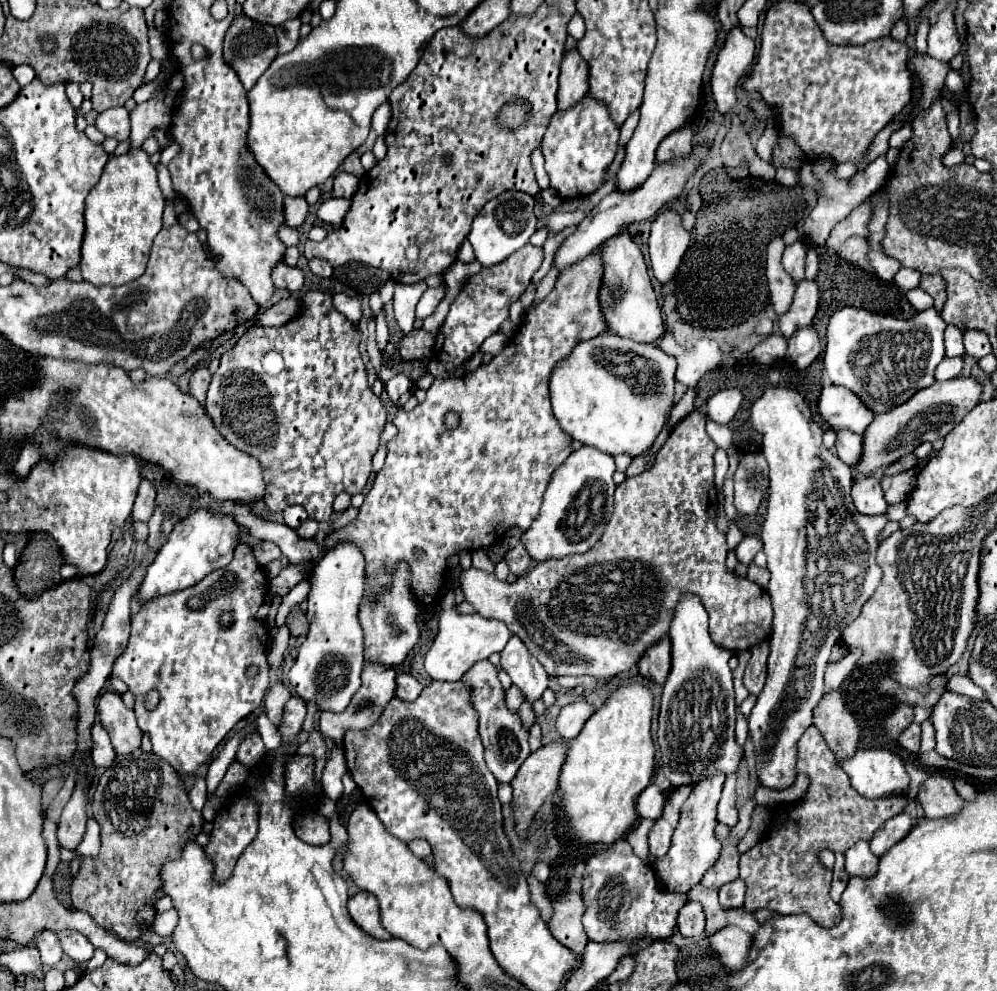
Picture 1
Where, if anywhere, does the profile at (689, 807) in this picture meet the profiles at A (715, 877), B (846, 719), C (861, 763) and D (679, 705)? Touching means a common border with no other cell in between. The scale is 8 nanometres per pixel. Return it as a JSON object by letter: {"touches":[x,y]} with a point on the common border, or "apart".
{"A":{"touches":[717,856]},"B":"apart","C":"apart","D":{"touches":[711,777]}}

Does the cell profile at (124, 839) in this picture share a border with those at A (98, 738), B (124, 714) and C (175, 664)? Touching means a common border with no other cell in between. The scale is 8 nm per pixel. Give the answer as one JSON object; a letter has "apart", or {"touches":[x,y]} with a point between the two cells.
{"A":{"touches":[111,763]},"B":{"touches":[129,752]},"C":{"touches":[166,762]}}

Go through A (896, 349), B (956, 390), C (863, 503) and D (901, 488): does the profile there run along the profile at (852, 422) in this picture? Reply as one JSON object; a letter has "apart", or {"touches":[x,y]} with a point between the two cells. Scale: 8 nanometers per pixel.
{"A":{"touches":[856,396]},"B":{"touches":[869,424]},"C":"apart","D":"apart"}

